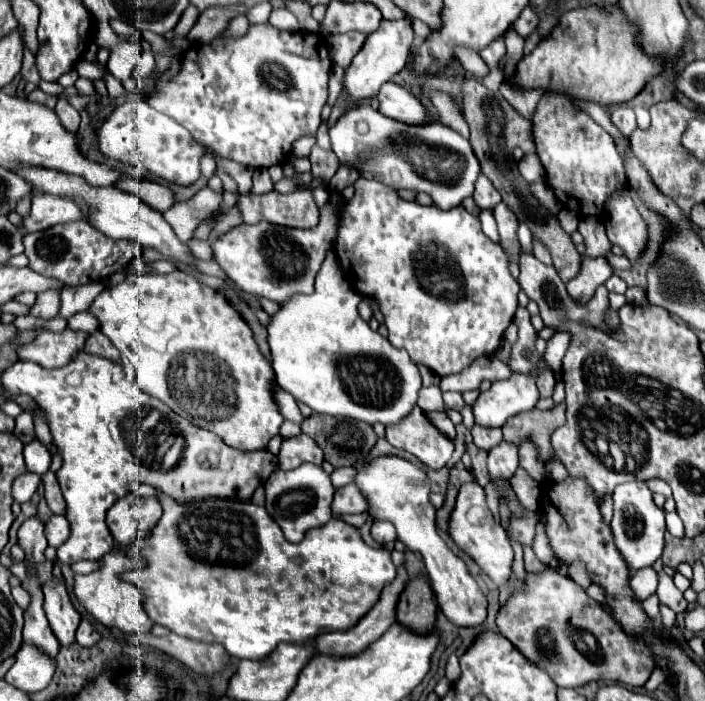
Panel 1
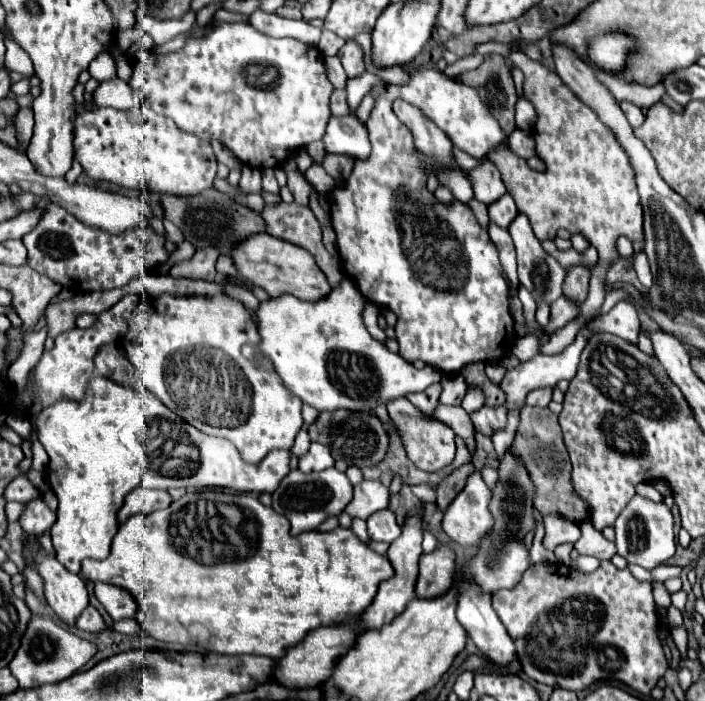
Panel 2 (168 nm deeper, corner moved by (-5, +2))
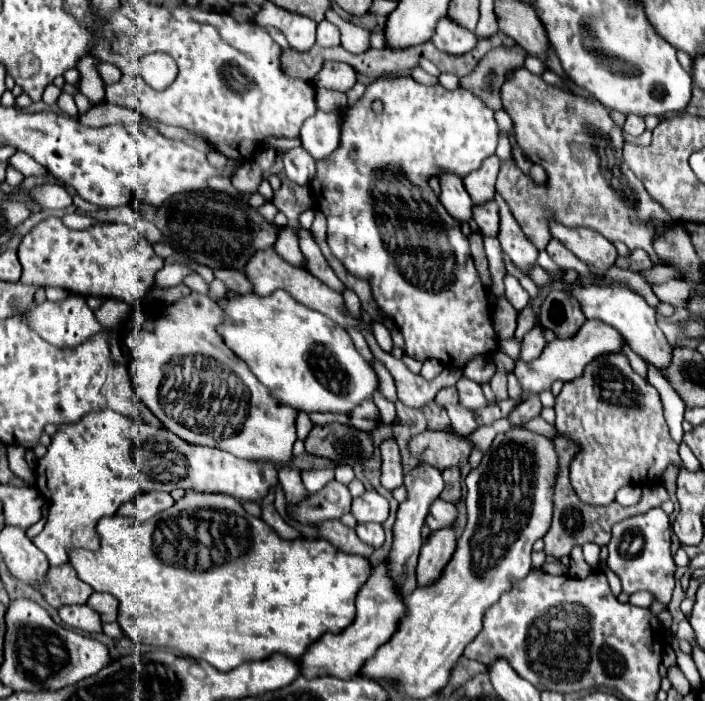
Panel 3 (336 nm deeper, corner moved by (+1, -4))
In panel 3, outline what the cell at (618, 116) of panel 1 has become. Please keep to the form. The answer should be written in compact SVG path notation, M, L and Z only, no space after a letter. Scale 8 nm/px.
M628 116L626 124L624 124L624 132L626 132L626 134L630 134L630 136L640 136L644 130L646 130L644 118L640 118L640 116Z

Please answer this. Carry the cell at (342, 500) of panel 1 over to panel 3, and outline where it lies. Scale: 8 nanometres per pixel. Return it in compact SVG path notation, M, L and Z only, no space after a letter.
M366 490L360 498L354 498L352 514L358 522L382 524L388 518L388 500L382 498L376 490Z

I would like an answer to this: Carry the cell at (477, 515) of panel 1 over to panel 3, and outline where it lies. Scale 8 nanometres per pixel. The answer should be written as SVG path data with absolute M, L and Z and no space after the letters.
M436 498L426 516L426 524L430 526L430 530L440 530L440 528L452 526L454 520L456 520L456 506L452 502Z

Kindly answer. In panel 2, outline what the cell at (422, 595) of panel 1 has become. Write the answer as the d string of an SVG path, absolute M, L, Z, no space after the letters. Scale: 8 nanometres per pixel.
M436 546L434 552L420 556L420 572L416 582L416 598L440 598L452 588L452 572L456 568L454 550Z

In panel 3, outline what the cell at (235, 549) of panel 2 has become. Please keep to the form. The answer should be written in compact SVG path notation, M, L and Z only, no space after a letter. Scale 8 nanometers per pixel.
M194 490L186 492L172 508L152 516L150 520L146 520L142 524L132 522L128 526L128 518L110 516L110 518L102 518L98 522L96 532L100 538L100 548L98 550L72 548L68 552L68 562L76 570L78 578L82 582L86 582L88 586L92 586L94 592L108 592L118 600L118 624L124 630L124 634L130 636L136 644L172 648L172 650L178 650L182 656L206 660L208 664L212 664L220 672L228 672L232 668L238 668L242 662L266 660L274 652L280 652L280 654L286 654L292 658L302 658L306 648L310 644L314 644L322 634L342 632L348 624L352 624L352 618L356 618L354 600L356 600L356 594L360 590L360 584L364 584L364 580L368 578L368 568L370 568L370 562L366 558L344 554L344 552L336 550L332 544L328 544L326 540L304 540L304 538L282 540L264 520L246 514L236 498L224 496L224 494L200 494Z

